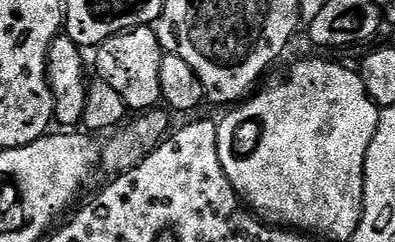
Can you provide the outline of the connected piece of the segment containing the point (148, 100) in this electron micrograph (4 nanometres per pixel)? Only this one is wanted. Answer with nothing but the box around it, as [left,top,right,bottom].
[95,26,165,112]

